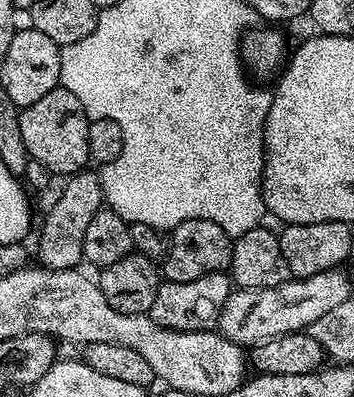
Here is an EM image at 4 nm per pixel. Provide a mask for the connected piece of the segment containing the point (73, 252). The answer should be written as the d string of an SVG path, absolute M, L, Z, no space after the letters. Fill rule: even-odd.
M95 170L75 173L64 183L67 185L60 190L59 197L52 202L51 209L43 220L43 229L39 232L38 263L42 267L53 270L78 269L84 263L85 230L89 227L89 222L93 222L93 214L97 214L105 204L100 173L91 171Z

